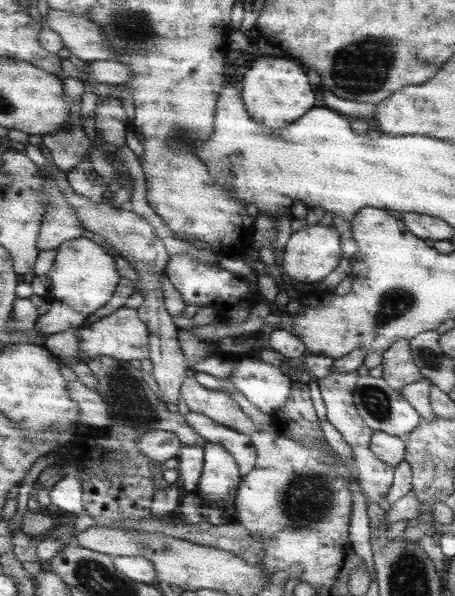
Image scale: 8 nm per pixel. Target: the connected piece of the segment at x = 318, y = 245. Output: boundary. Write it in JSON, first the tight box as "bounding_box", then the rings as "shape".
{"bounding_box":[284,225,344,285],"shape":[[[314,225],[304,227],[296,233],[292,233],[286,253],[284,253],[284,273],[302,285],[320,285],[324,277],[328,277],[338,265],[340,259],[344,259],[344,237],[338,229],[330,229],[330,225]]]}

